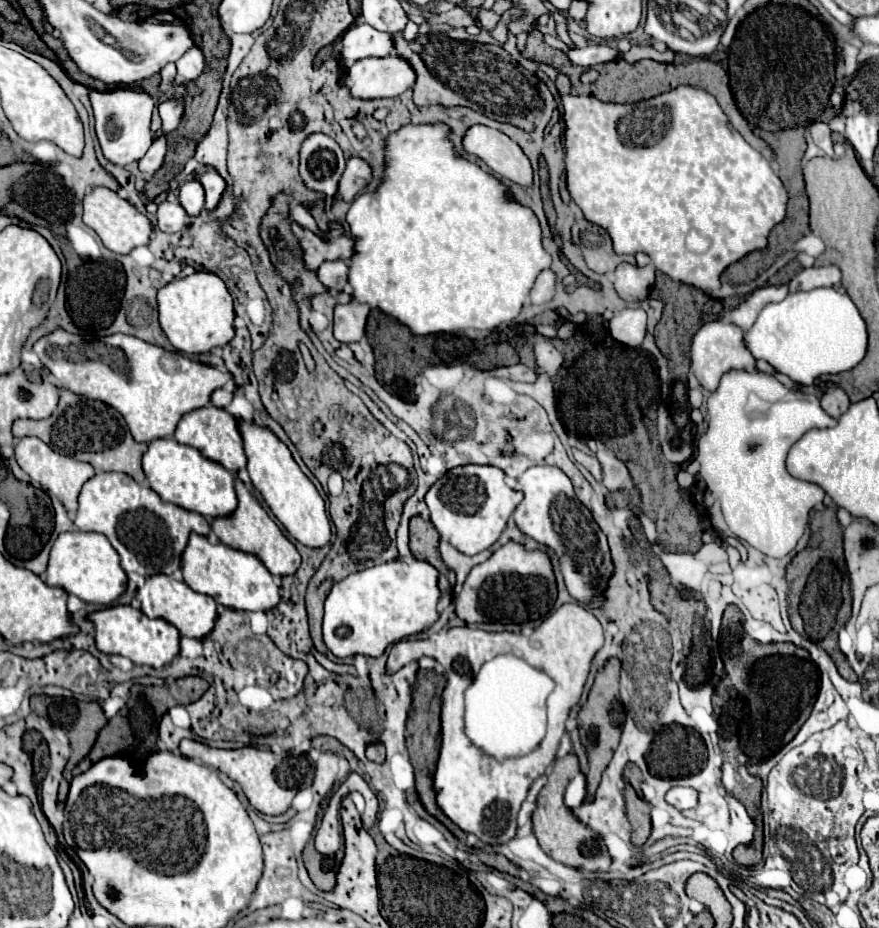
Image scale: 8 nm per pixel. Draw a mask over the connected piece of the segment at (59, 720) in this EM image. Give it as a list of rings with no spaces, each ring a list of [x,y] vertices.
[[[46,697],[48,719],[62,727],[70,739],[72,755],[68,761],[68,769],[72,771],[92,749],[98,731],[106,725],[106,717],[96,701],[78,701],[78,699],[62,699],[62,697]]]

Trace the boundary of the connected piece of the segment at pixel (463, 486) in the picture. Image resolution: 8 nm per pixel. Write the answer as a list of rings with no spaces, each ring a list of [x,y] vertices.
[[[462,465],[450,469],[426,493],[430,521],[440,537],[452,543],[464,555],[476,555],[496,543],[508,517],[522,501],[522,493],[506,485],[506,473],[494,465]]]

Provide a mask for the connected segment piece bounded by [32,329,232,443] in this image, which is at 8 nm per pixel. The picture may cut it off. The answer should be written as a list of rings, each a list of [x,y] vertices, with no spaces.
[[[54,329],[50,335],[40,337],[32,349],[62,387],[98,399],[122,413],[134,439],[142,443],[172,437],[184,413],[208,405],[212,391],[232,381],[228,371],[222,373],[212,365],[192,361],[180,353],[168,353],[158,345],[124,333],[86,339]]]

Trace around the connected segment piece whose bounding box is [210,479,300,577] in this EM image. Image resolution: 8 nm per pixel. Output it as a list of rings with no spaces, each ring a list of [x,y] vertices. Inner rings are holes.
[[[236,479],[236,495],[238,495],[236,511],[232,515],[226,515],[226,517],[216,517],[210,523],[216,537],[232,549],[260,557],[260,561],[266,565],[266,569],[276,577],[294,575],[298,565],[300,565],[300,553],[296,551],[296,547],[284,537],[284,533],[278,529],[278,525],[268,517],[268,513],[262,509],[262,505],[244,487],[244,483],[240,479]]]

